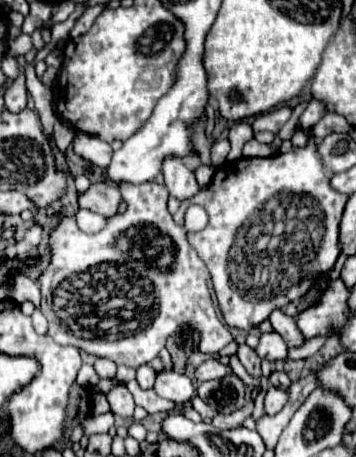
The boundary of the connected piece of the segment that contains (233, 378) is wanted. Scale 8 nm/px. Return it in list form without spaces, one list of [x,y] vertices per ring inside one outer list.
[[[229,373],[221,381],[203,381],[197,387],[197,395],[213,407],[217,413],[229,415],[245,405],[245,389],[243,381],[235,375]]]

